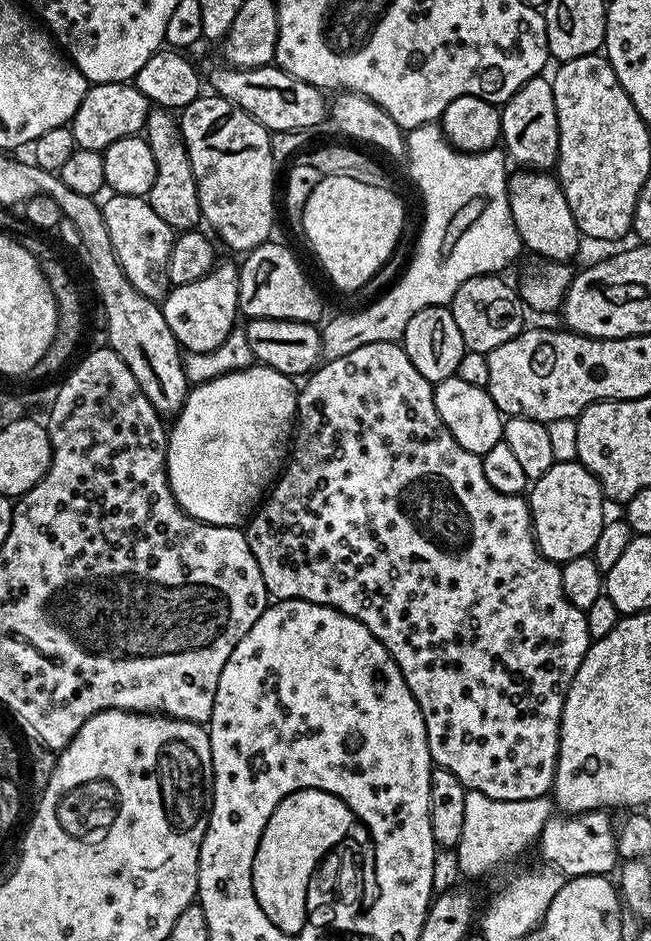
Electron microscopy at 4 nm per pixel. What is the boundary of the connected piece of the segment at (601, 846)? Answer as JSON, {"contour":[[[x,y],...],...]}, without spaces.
{"contour":[[[607,811],[577,812],[575,814],[552,814],[542,826],[538,849],[545,865],[556,868],[565,877],[608,876],[617,867],[616,855],[617,825]]]}

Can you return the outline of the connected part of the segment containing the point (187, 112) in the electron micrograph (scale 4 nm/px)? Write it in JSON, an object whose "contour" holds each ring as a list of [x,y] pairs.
{"contour":[[[201,94],[197,100],[190,102],[190,106],[179,113],[178,123],[190,166],[194,170],[203,223],[209,224],[220,235],[226,247],[233,248],[239,254],[247,254],[260,244],[269,243],[271,236],[268,235],[276,220],[276,208],[278,212],[278,196],[272,193],[272,179],[278,172],[278,165],[270,154],[268,129],[262,127],[253,116],[246,114],[246,110],[215,94]]]}

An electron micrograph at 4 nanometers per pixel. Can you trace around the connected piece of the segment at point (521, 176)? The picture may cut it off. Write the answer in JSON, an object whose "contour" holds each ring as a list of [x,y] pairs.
{"contour":[[[516,170],[508,177],[508,197],[510,198],[510,214],[514,218],[514,226],[520,235],[520,243],[528,248],[533,257],[545,256],[551,260],[575,261],[576,251],[580,248],[582,237],[574,222],[574,214],[570,214],[570,202],[566,202],[566,194],[562,190],[555,175],[544,170]]]}

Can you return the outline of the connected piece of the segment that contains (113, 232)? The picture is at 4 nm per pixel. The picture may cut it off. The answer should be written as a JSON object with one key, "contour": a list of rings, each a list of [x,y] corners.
{"contour":[[[109,195],[108,201],[103,201],[104,221],[106,230],[110,233],[110,246],[114,246],[114,254],[130,282],[146,298],[160,302],[168,295],[168,263],[174,233],[158,214],[149,206],[142,196]]]}

